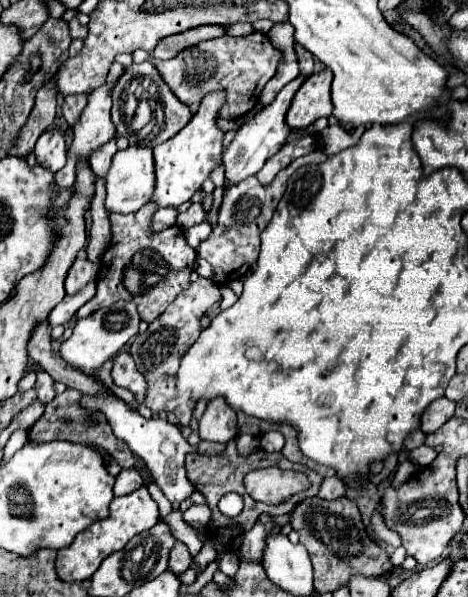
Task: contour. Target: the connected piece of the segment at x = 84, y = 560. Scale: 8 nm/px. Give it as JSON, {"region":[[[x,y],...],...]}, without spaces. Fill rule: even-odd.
{"region":[[[145,487],[133,491],[131,495],[115,497],[111,501],[107,519],[101,519],[101,521],[93,523],[91,527],[81,531],[67,549],[59,549],[57,551],[55,569],[57,569],[59,579],[63,579],[63,581],[85,581],[85,579],[91,579],[91,575],[97,571],[97,567],[101,565],[101,561],[107,555],[123,549],[125,543],[131,537],[151,529],[157,521],[159,521],[159,507],[151,499],[151,495],[149,495],[149,491]]]}

